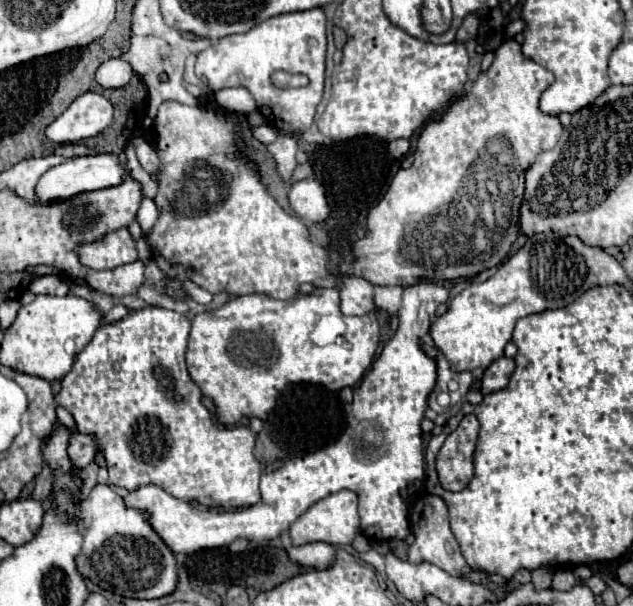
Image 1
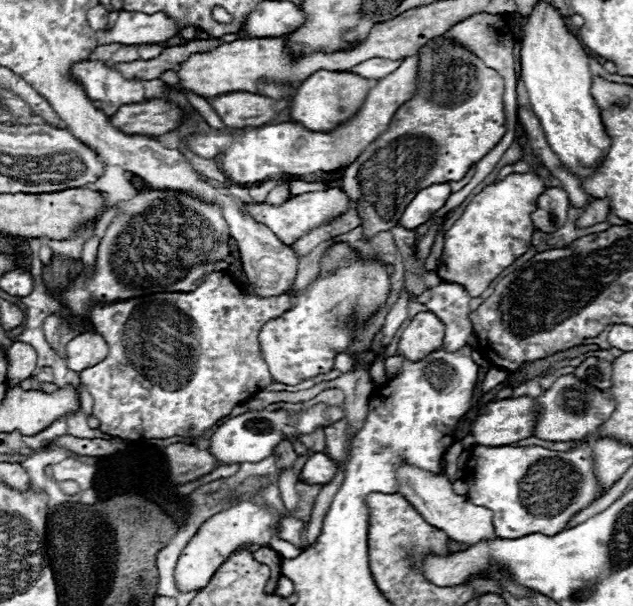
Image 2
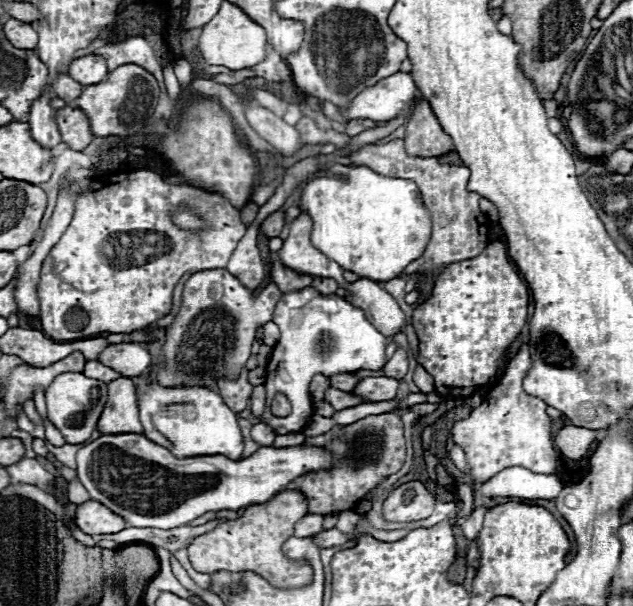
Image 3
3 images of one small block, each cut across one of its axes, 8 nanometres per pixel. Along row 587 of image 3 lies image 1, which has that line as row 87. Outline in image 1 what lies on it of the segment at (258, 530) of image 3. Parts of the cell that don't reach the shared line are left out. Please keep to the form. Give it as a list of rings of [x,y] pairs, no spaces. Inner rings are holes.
[[[274,72],[272,84],[276,88],[302,88],[308,86],[308,78],[302,74],[286,74],[286,72]]]

